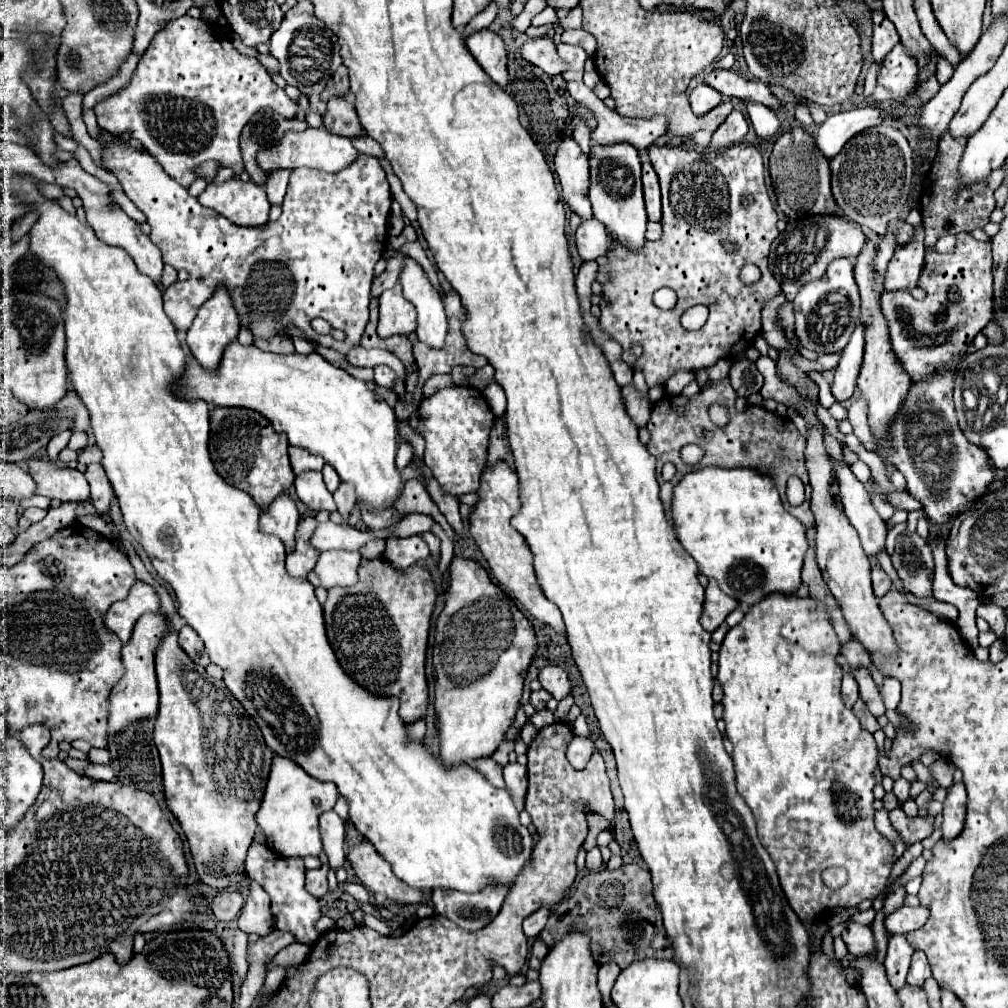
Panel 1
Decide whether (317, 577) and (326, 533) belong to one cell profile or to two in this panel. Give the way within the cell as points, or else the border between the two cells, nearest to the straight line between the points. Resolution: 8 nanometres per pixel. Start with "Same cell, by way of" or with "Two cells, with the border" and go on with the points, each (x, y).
Two cells, with the border (320, 552), (340, 549), (348, 551), (359, 551)

